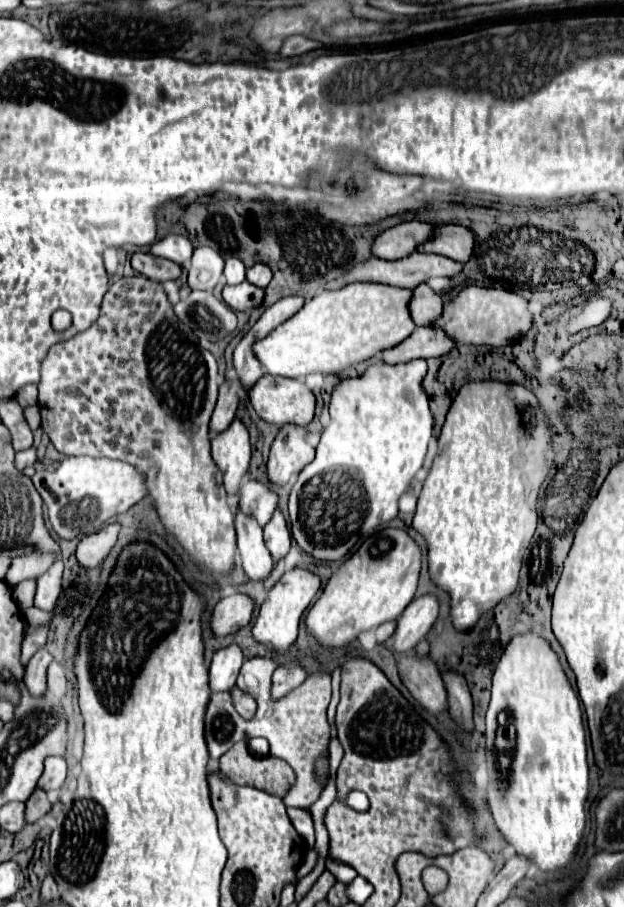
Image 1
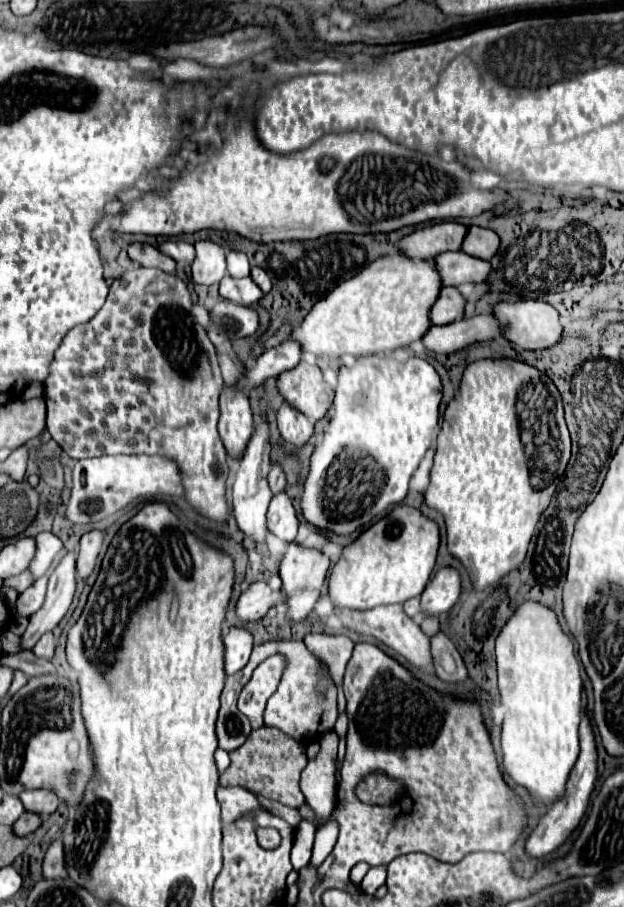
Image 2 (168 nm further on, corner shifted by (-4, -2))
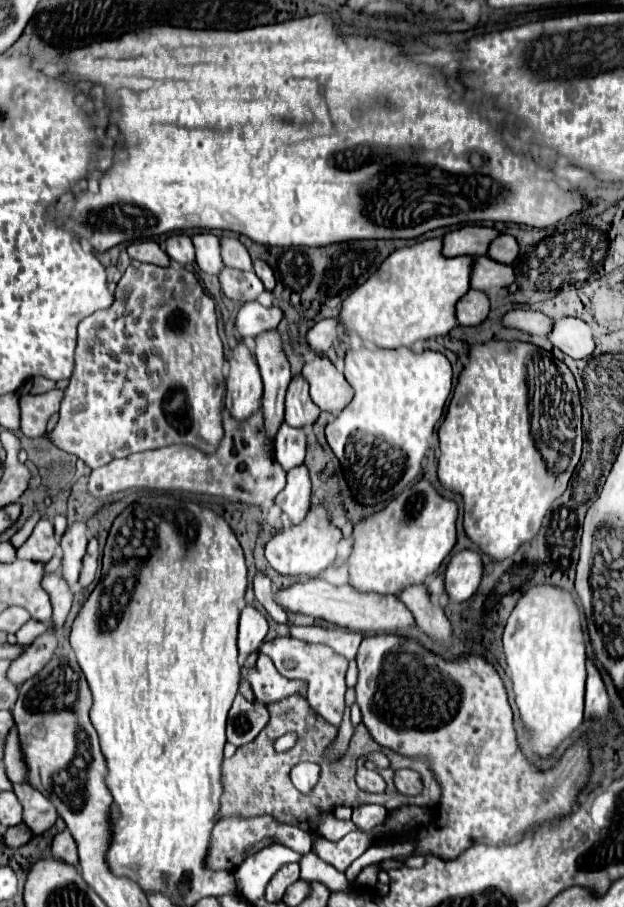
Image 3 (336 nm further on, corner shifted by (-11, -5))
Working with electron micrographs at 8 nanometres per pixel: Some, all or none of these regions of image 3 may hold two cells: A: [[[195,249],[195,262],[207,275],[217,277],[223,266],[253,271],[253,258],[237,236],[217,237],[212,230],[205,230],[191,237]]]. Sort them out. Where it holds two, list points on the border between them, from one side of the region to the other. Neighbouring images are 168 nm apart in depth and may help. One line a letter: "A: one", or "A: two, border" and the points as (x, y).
A: two, border (219, 237), (220, 257), (225, 264)

